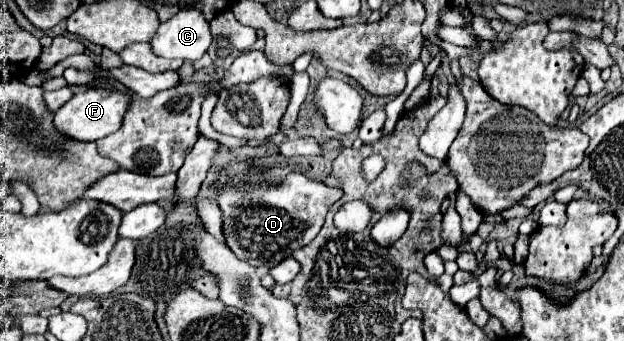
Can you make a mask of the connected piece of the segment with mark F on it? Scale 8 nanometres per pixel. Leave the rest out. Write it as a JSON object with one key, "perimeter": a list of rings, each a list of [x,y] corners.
{"perimeter":[[[103,87],[85,89],[81,93],[73,95],[73,99],[69,99],[59,111],[53,113],[55,129],[63,137],[73,139],[73,141],[97,141],[119,129],[119,125],[123,121],[123,113],[127,111],[129,103],[131,103],[131,97],[117,89],[103,89]]]}

